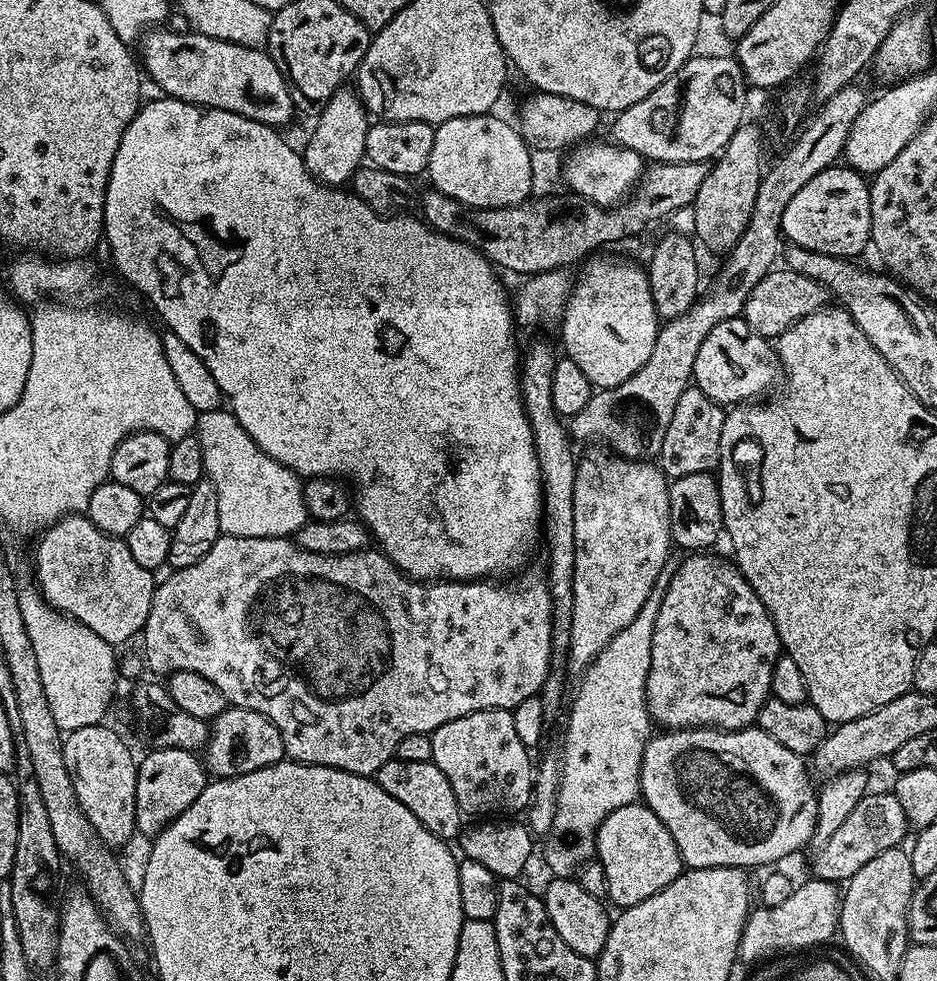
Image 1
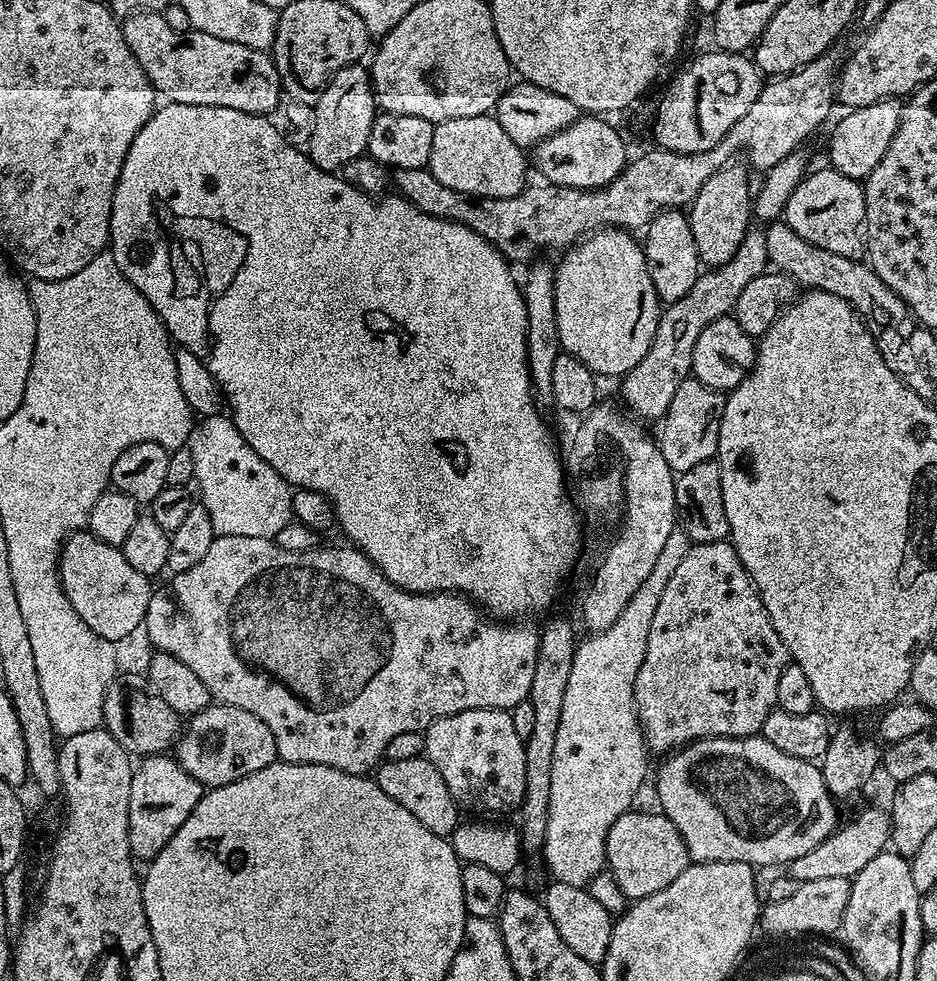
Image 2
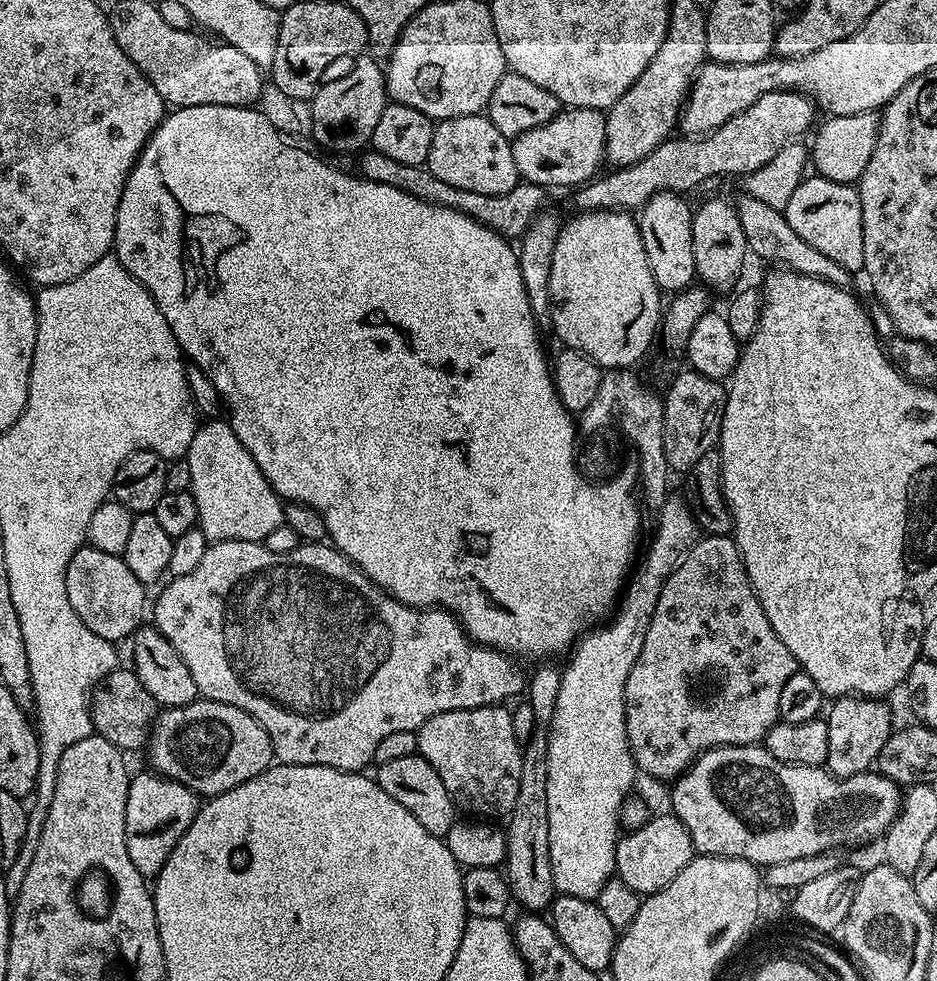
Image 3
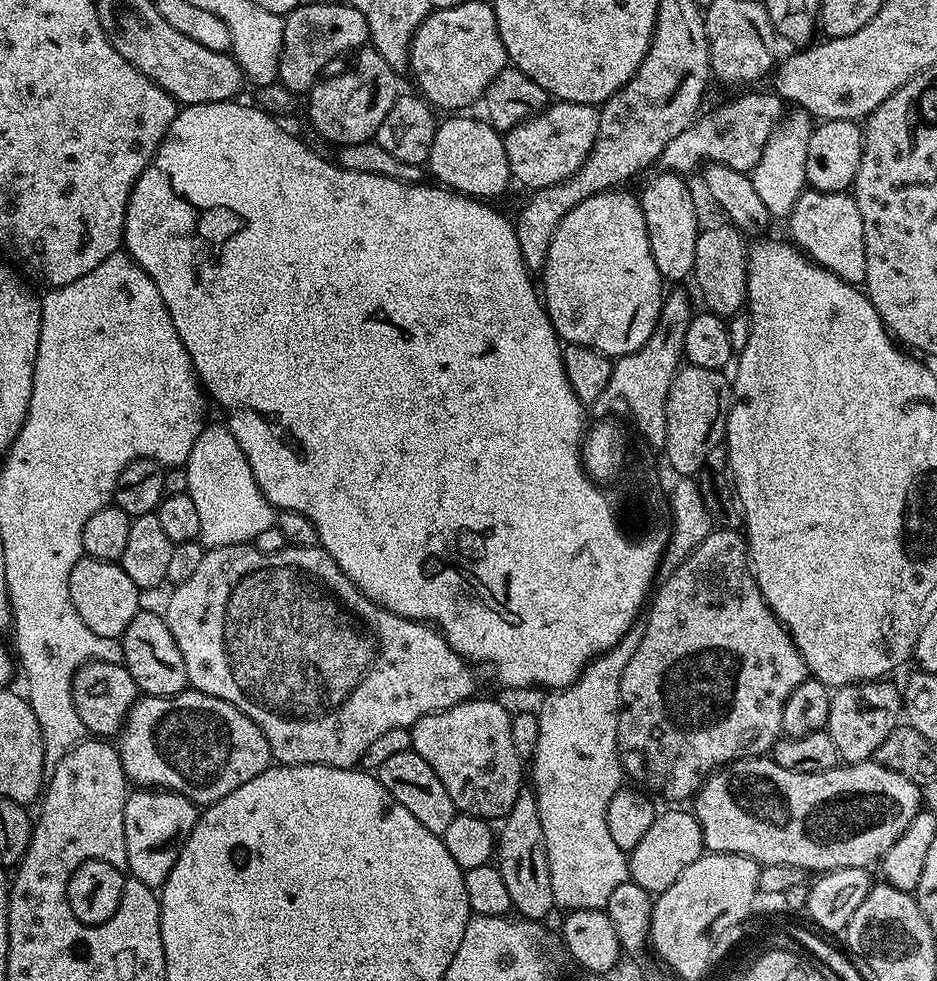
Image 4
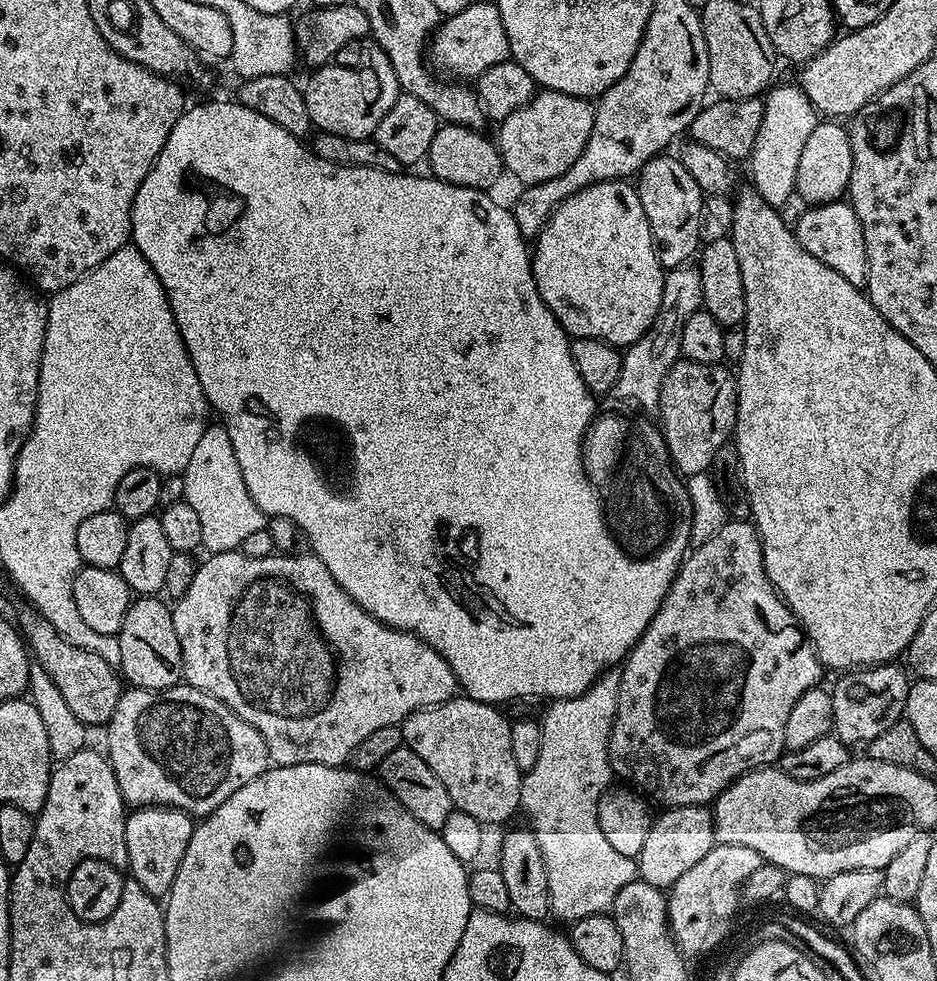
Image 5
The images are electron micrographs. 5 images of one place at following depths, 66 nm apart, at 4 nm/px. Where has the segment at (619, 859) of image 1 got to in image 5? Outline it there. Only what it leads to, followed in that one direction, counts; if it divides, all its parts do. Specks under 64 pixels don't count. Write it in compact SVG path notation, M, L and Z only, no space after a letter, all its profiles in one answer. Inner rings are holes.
M698 804L669 808L661 813L653 819L650 834L646 834L646 842L638 857L638 876L651 886L668 890L675 880L690 870L690 866L710 854L716 845L716 831L711 811Z

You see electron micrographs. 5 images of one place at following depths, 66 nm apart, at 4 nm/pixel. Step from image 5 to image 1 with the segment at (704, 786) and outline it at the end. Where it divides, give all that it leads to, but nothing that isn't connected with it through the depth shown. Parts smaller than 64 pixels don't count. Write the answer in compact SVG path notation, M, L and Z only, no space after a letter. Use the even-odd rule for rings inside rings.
M688 554L676 568L672 577L667 577L668 584L664 588L664 597L658 606L658 614L654 618L654 642L650 644L650 674L646 678L646 706L648 714L661 729L675 730L678 728L722 728L733 732L756 724L756 716L762 706L770 699L774 666L782 654L778 630L756 591L749 586L746 578L735 563L719 560L712 554Z

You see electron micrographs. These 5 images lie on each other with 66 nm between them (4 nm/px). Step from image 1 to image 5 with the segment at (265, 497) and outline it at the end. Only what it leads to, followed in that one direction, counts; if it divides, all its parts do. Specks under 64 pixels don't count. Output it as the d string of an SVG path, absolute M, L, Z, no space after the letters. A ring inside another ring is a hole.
M209 426L198 441L194 455L190 462L186 462L186 470L182 473L184 477L184 499L183 503L194 506L194 514L198 514L200 525L202 525L202 548L205 553L235 552L242 542L250 534L266 527L264 511L250 498L250 490L246 490L246 481L242 478L242 470L238 470L238 458L234 458L234 450L230 446L228 432L222 426Z

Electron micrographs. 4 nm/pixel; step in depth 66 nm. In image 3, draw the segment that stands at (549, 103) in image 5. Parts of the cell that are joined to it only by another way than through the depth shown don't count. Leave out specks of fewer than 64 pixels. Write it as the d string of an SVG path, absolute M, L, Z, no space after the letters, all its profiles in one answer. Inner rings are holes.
M565 107L550 122L528 130L526 134L512 140L514 166L518 166L521 177L529 184L539 184L545 190L551 188L568 188L571 184L583 186L601 171L600 163L605 163L604 147L606 146L606 115L599 108Z

